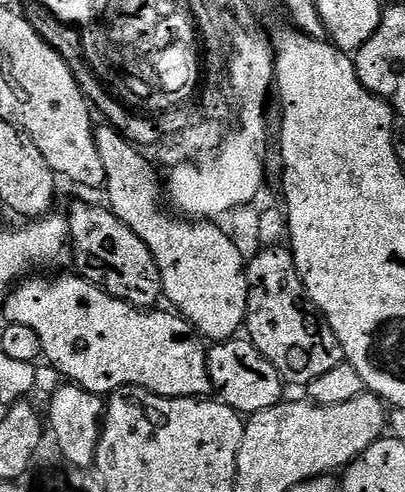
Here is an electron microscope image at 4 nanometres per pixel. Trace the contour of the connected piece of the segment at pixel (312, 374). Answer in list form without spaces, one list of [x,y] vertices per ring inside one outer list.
[[[285,246],[262,247],[262,252],[248,261],[245,277],[249,283],[249,301],[244,327],[247,339],[270,360],[282,381],[308,386],[315,378],[327,374],[327,370],[335,370],[335,366],[343,363],[345,352],[329,321],[305,295],[292,251],[281,247]]]

